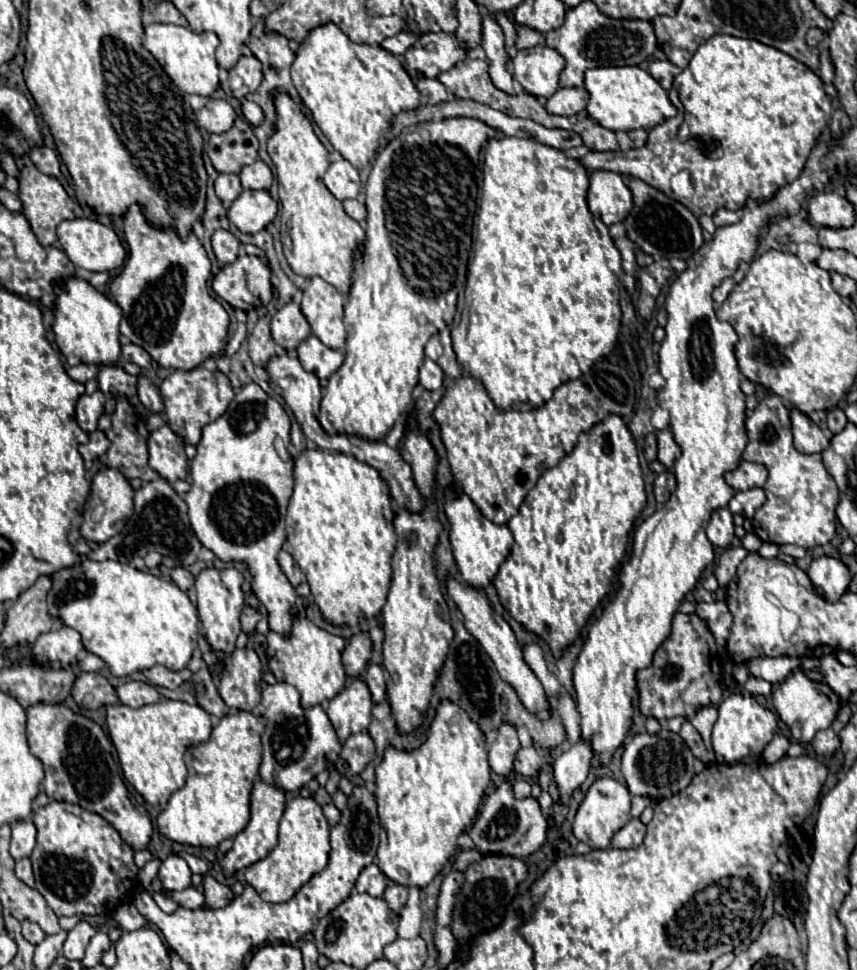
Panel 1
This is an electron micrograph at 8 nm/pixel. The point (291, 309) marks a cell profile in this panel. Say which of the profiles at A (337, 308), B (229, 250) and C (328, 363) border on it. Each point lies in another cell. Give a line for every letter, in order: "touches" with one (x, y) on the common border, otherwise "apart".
A: touches (305, 319)
B: apart
C: touches (301, 341)

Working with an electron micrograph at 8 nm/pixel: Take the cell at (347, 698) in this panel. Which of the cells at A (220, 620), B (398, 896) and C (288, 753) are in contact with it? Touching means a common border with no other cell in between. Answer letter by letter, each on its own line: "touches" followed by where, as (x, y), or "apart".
A: apart
B: apart
C: touches (331, 724)

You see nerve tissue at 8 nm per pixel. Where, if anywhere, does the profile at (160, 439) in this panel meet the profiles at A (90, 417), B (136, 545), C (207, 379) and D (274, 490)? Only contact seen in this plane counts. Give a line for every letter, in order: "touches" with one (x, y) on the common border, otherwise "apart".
A: apart
B: touches (165, 479)
C: touches (175, 432)
D: touches (188, 469)

